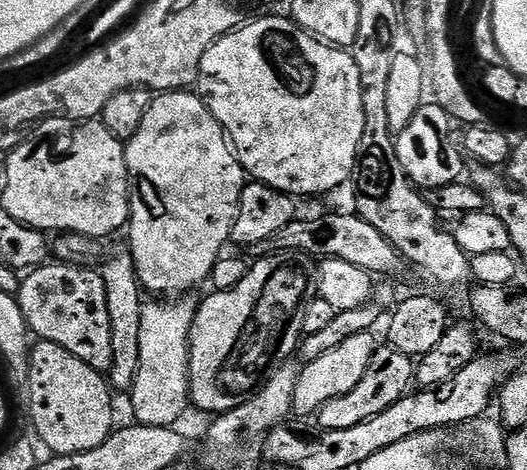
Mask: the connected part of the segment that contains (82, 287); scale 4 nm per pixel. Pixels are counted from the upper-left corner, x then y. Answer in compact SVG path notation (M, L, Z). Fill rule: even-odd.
M44 264L35 267L20 281L17 299L30 333L36 339L52 342L65 352L73 352L77 360L85 360L89 368L110 371L113 364L113 328L109 328L109 304L105 304L105 284L98 269L86 270L83 264Z

